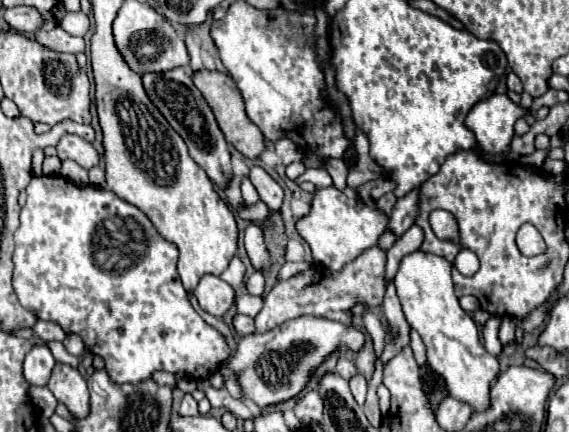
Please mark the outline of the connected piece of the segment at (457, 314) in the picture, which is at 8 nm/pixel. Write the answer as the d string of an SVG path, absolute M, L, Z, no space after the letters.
M418 249L400 259L400 267L394 277L394 285L398 289L398 299L402 303L406 321L410 323L412 329L418 331L418 335L422 337L422 341L428 349L428 365L438 375L444 377L450 395L454 395L460 401L470 403L474 407L474 411L482 411L490 403L488 389L490 389L490 381L498 375L498 359L484 349L484 345L480 343L480 335L478 335L478 327L476 327L474 319L460 307L458 297L454 295L454 283L452 283L450 269L452 269L452 265L444 257Z

